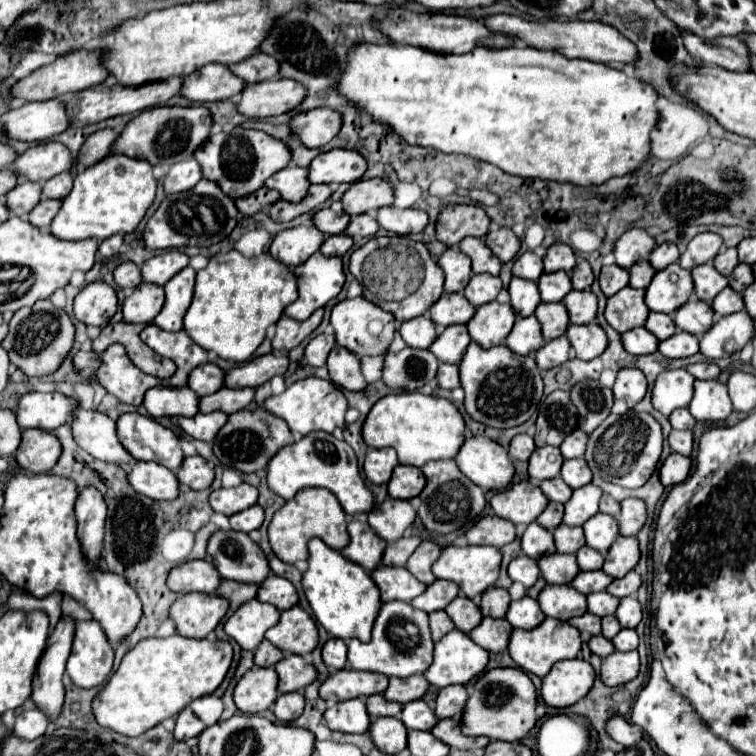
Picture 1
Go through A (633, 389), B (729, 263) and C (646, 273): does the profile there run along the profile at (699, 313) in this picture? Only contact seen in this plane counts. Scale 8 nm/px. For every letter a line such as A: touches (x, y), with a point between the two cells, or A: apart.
A: apart
B: apart
C: apart

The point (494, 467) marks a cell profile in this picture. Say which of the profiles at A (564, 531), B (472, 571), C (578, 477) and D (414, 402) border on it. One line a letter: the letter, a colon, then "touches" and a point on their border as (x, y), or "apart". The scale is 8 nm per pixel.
A: apart
B: apart
C: apart
D: touches (460, 446)

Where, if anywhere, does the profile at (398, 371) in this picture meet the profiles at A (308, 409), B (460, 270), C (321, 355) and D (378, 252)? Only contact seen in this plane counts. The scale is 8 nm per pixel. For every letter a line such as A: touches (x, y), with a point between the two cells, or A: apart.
A: apart
B: apart
C: apart
D: apart

